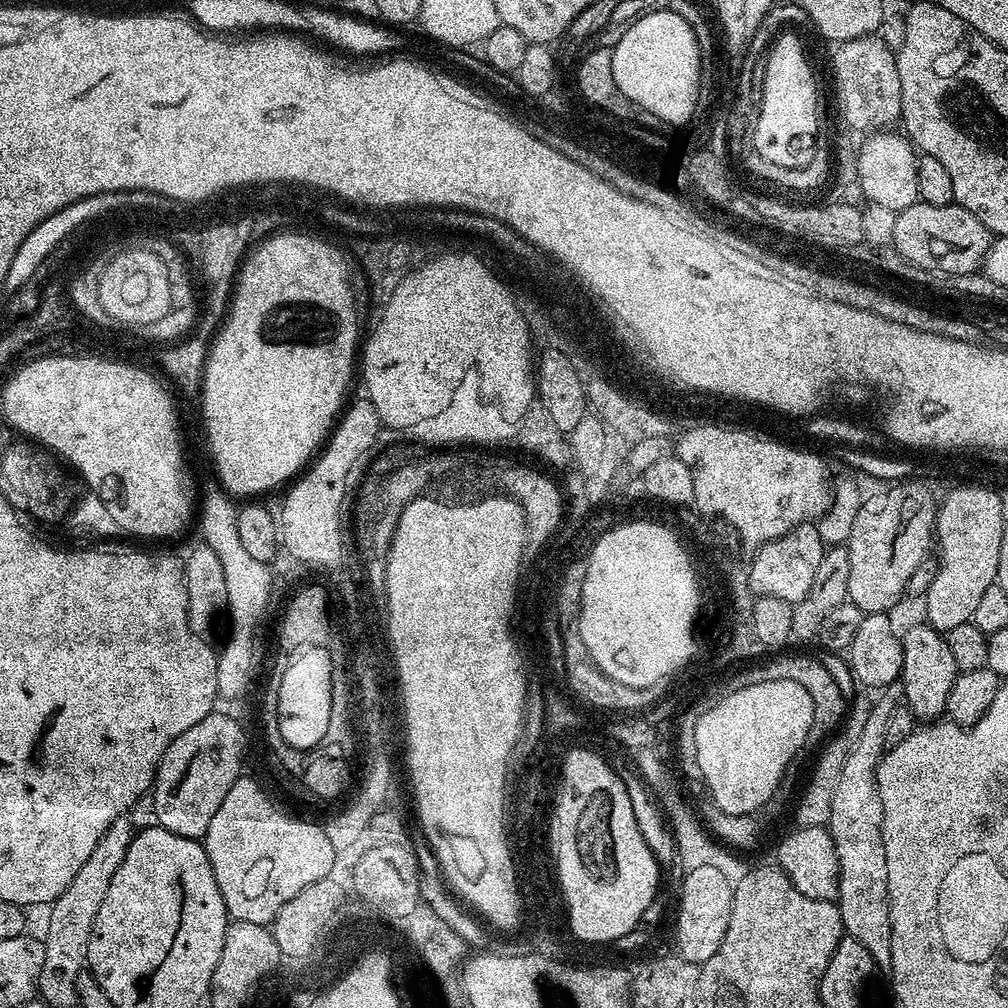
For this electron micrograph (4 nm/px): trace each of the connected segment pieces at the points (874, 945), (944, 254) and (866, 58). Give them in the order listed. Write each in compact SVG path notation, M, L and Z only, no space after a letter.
M897 682L889 684L884 696L873 703L870 715L862 726L862 735L859 736L854 750L846 758L842 774L838 778L838 786L834 790L834 802L830 802L830 818L826 825L830 838L834 842L836 851L836 894L835 903L840 906L840 917L844 923L844 931L849 937L862 946L870 954L873 965L877 969L891 969L892 955L890 954L890 942L892 941L892 927L890 926L890 914L888 913L888 879L886 878L886 854L882 842L882 802L876 785L876 765L880 763L880 757L886 751L884 735L886 734L886 722L890 722L892 711L901 703L904 695L903 684Z
M922 202L916 208L910 205L901 211L904 216L901 216L896 226L896 244L900 244L900 248L912 260L929 266L937 264L956 273L959 278L967 277L967 272L975 273L983 265L984 255L994 237L987 226L978 222L974 214L970 214L970 210L955 202L946 206L930 206Z
M879 35L841 41L832 56L836 86L835 105L844 110L854 126L878 126L900 120L901 83L896 55L886 47Z

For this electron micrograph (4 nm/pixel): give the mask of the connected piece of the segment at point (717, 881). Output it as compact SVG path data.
M703 866L687 873L680 888L680 913L676 916L676 948L679 959L702 965L722 946L726 926L730 926L733 881L724 877L723 867Z

